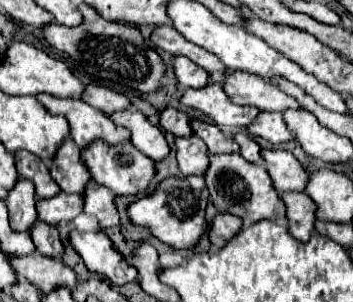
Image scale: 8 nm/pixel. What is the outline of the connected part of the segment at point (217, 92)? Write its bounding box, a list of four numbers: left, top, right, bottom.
[181,84,259,128]

